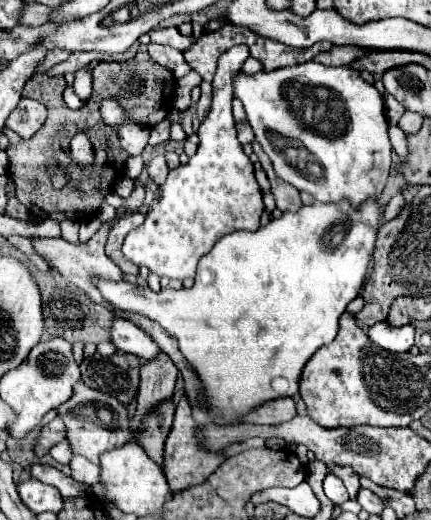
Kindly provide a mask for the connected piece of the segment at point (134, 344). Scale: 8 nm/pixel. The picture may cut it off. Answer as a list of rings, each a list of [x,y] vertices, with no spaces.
[[[115,316],[113,328],[111,328],[111,340],[117,348],[121,346],[119,350],[127,354],[135,354],[143,360],[153,360],[153,356],[159,356],[157,344],[139,326],[135,326],[125,318]]]

